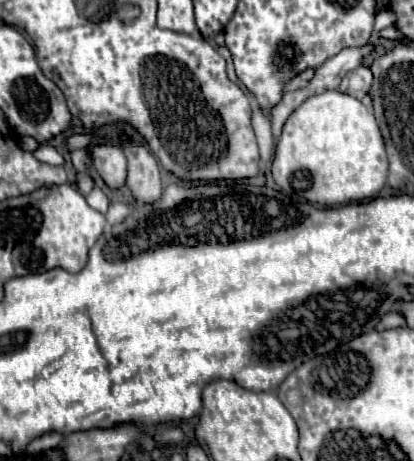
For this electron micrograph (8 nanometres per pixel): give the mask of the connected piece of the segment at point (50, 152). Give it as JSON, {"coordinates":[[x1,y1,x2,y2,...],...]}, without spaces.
{"coordinates":[[39,145,33,155,41,161,41,163,49,163,49,165,63,165,63,155,51,147,51,145]]}

